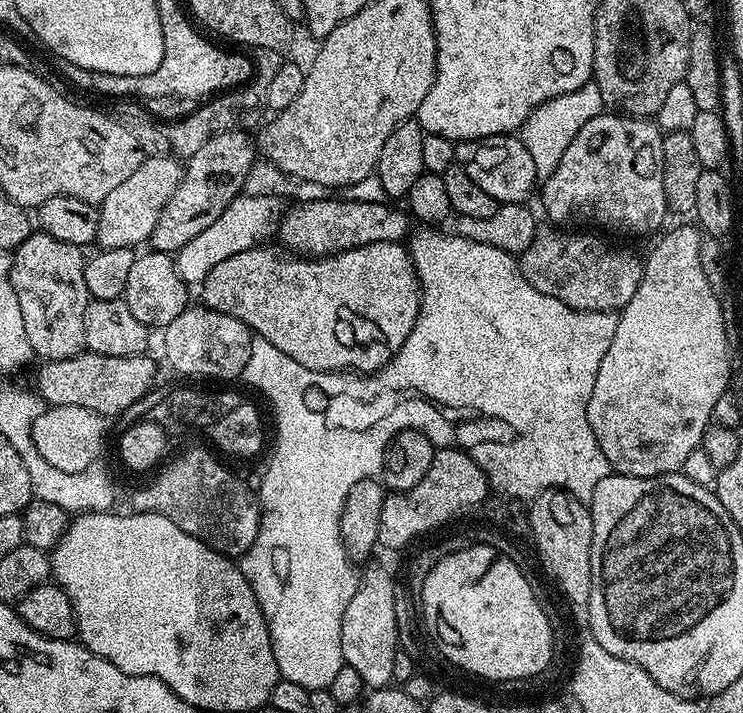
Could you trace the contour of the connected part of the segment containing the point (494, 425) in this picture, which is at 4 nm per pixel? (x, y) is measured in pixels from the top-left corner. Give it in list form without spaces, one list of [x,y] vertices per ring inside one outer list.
[[[420,230],[407,241],[408,253],[416,267],[420,279],[420,313],[414,322],[414,330],[406,338],[406,342],[396,351],[391,362],[371,374],[353,374],[351,371],[315,372],[282,354],[278,346],[270,346],[270,342],[259,338],[253,339],[250,359],[244,367],[243,383],[257,388],[272,403],[272,412],[276,415],[276,449],[272,452],[272,461],[264,472],[264,481],[258,488],[258,499],[262,505],[263,519],[260,522],[260,533],[254,538],[254,546],[239,557],[240,573],[250,582],[254,590],[254,598],[258,598],[258,606],[266,618],[266,626],[270,632],[270,642],[274,650],[274,662],[278,662],[281,680],[289,680],[308,689],[309,692],[319,688],[328,688],[338,670],[342,670],[344,655],[342,654],[342,614],[346,614],[346,606],[350,606],[350,598],[360,588],[360,576],[357,565],[349,556],[340,537],[340,519],[346,498],[350,490],[363,480],[379,477],[384,470],[384,458],[388,443],[402,430],[413,428],[422,434],[436,448],[457,448],[480,460],[492,475],[496,484],[507,488],[516,495],[538,493],[540,490],[562,488],[569,496],[579,500],[591,501],[594,486],[602,482],[610,474],[606,454],[602,454],[602,446],[598,446],[598,438],[594,438],[594,430],[590,430],[588,421],[588,403],[590,390],[594,390],[594,378],[598,378],[598,366],[602,366],[602,358],[606,350],[610,350],[610,341],[614,338],[614,330],[618,330],[618,316],[614,312],[576,312],[570,306],[558,302],[558,298],[542,294],[542,290],[534,290],[520,269],[520,261],[506,250],[498,250],[498,246],[486,246],[482,242],[470,242],[460,236],[440,232],[444,230]]]

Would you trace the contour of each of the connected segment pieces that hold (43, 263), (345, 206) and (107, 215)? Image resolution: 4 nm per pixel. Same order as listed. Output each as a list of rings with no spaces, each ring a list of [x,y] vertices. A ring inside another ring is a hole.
[[[36,230],[19,244],[11,253],[10,286],[14,286],[14,295],[18,297],[18,306],[22,306],[22,322],[26,325],[26,339],[32,347],[33,357],[41,361],[65,360],[74,358],[85,351],[86,306],[90,299],[86,290],[84,262],[86,259],[81,245],[62,242],[50,234]]]
[[[347,198],[308,200],[305,204],[296,204],[289,212],[287,209],[283,213],[278,225],[278,237],[285,244],[285,249],[304,258],[337,256],[339,252],[361,248],[374,242],[400,242],[409,235],[410,216],[403,207],[391,208],[390,204],[358,202]]]
[[[145,155],[143,162],[117,186],[111,194],[98,205],[100,217],[98,218],[98,230],[96,231],[95,243],[100,248],[130,248],[135,249],[136,244],[151,241],[154,222],[158,222],[158,214],[166,206],[166,202],[174,194],[179,186],[184,170],[181,161],[175,155],[166,156]]]

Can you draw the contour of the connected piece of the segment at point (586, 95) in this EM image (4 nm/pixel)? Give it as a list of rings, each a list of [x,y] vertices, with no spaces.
[[[595,82],[582,85],[578,90],[570,90],[570,94],[562,94],[558,98],[550,98],[542,102],[526,118],[526,122],[518,130],[518,139],[530,150],[530,159],[534,161],[534,174],[537,181],[543,182],[554,174],[554,166],[558,166],[562,154],[566,154],[566,146],[574,142],[578,130],[590,122],[590,118],[601,115],[605,111],[604,99]]]

